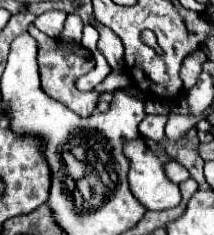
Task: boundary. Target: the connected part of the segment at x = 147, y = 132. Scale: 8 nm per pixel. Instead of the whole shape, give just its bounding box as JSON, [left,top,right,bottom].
[138,115,166,151]

